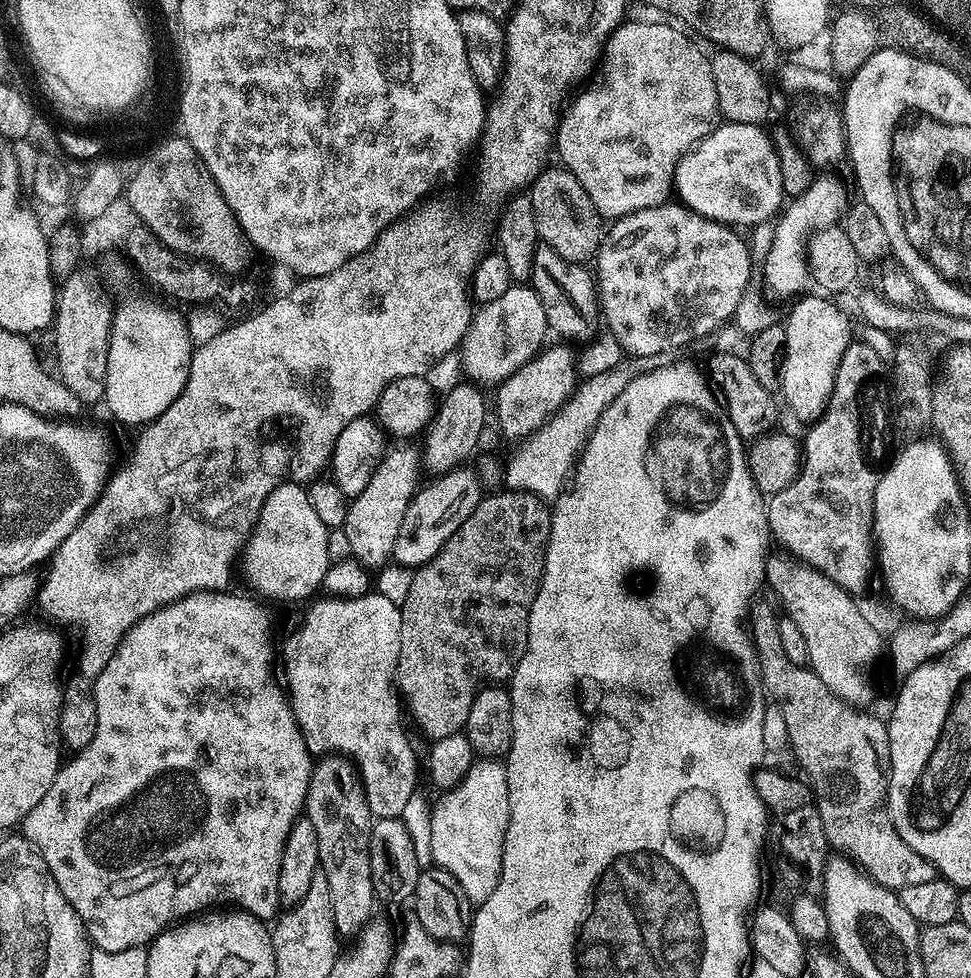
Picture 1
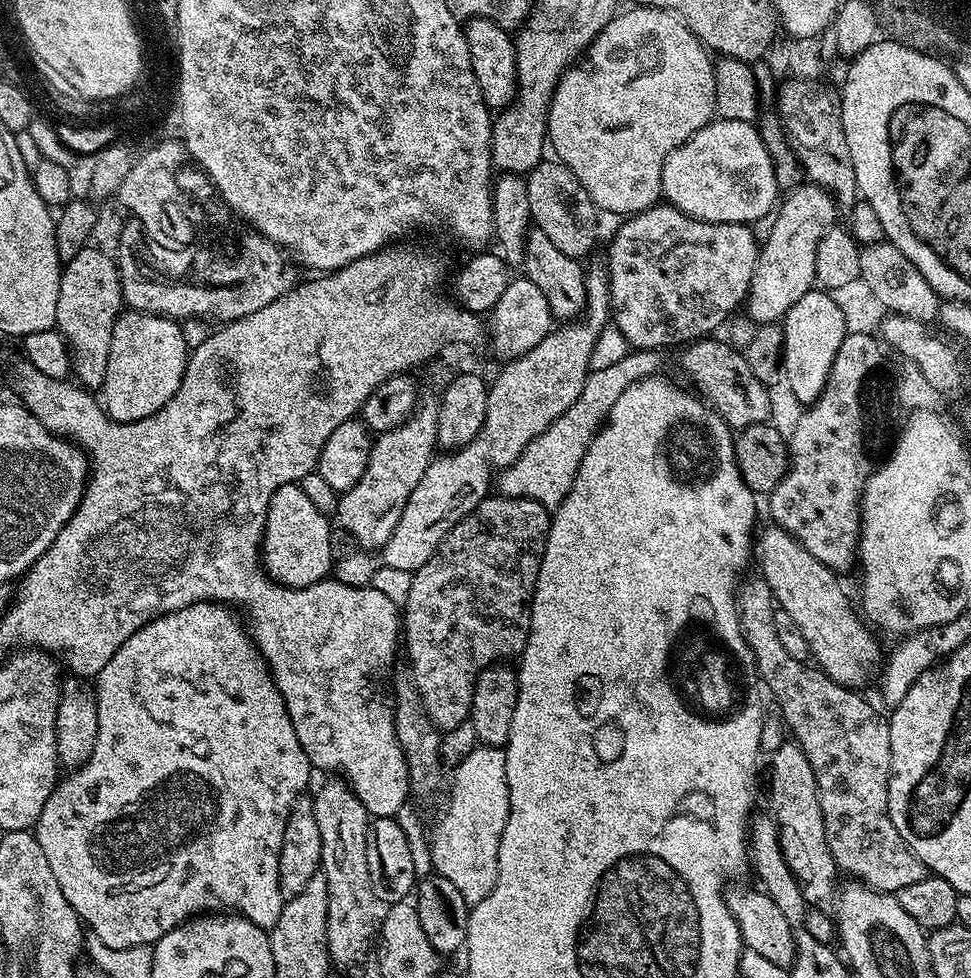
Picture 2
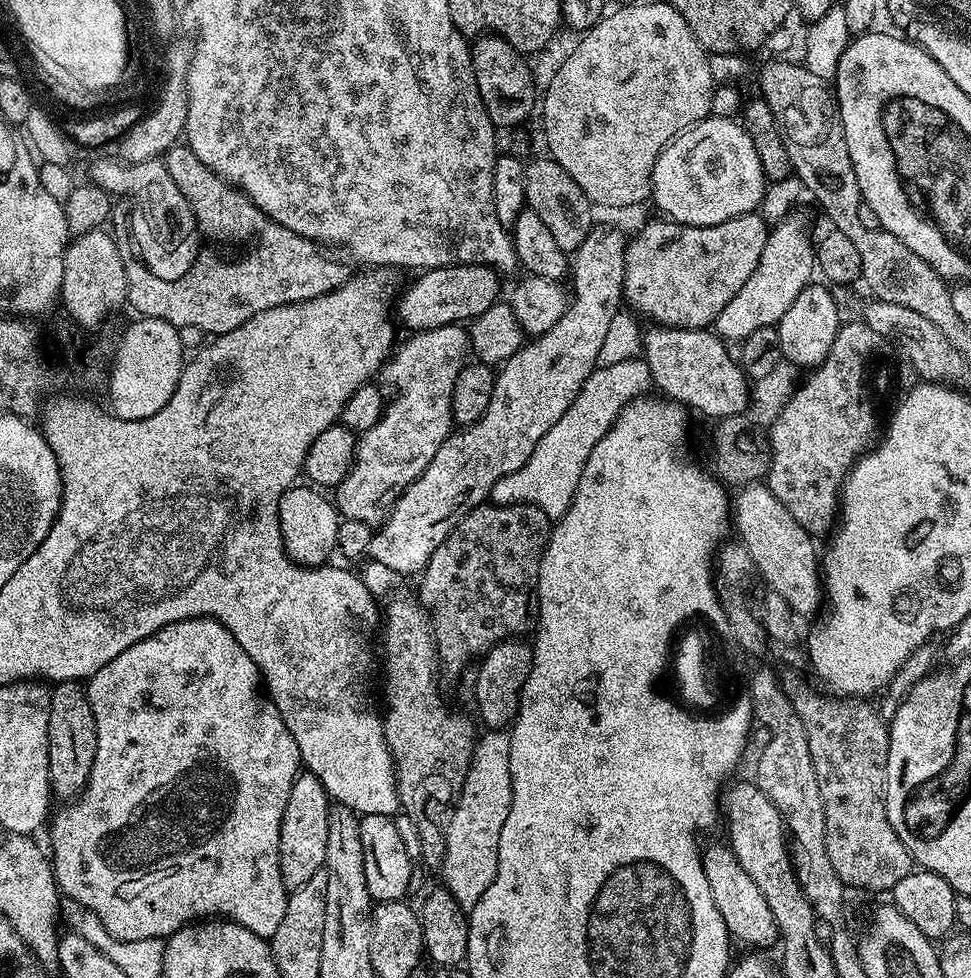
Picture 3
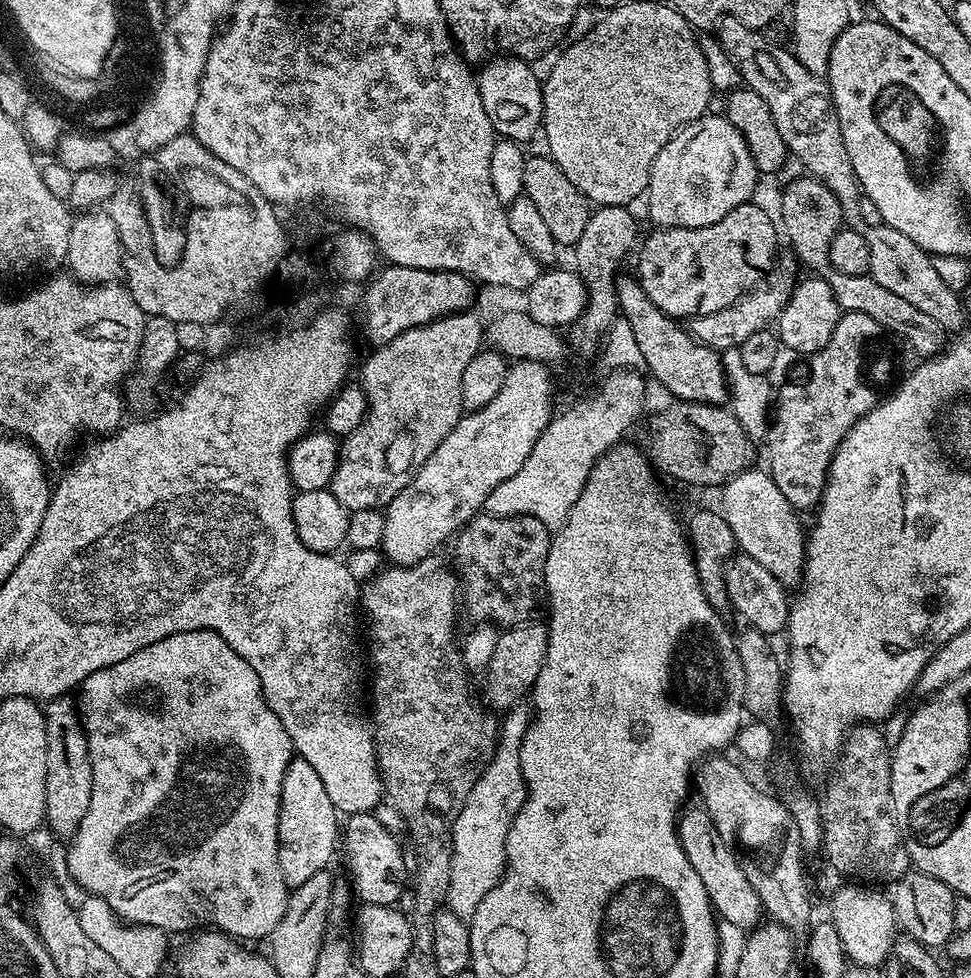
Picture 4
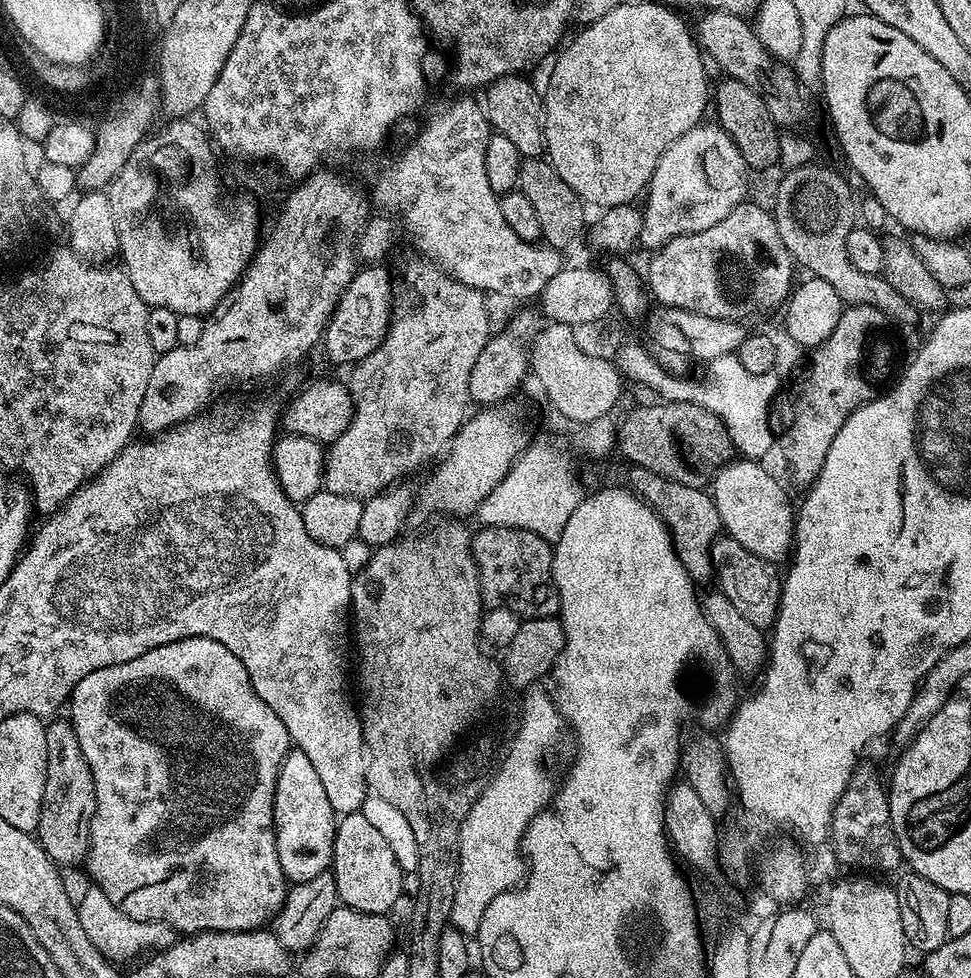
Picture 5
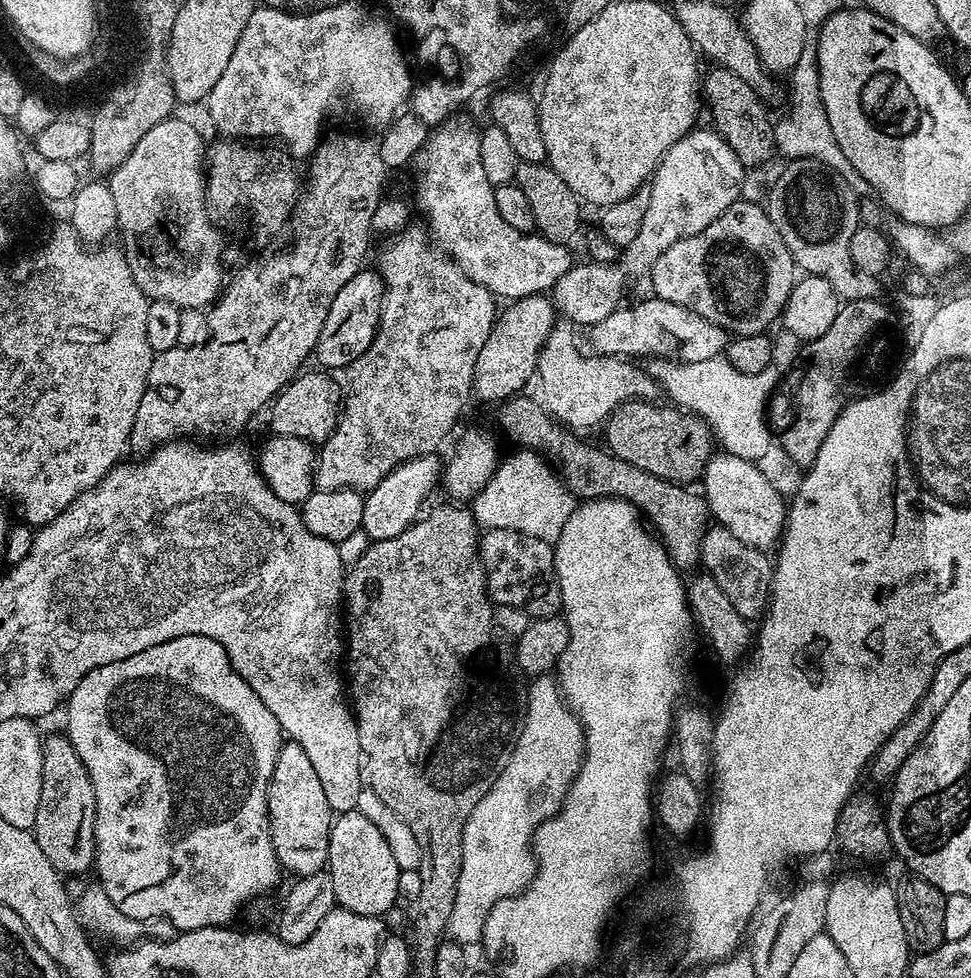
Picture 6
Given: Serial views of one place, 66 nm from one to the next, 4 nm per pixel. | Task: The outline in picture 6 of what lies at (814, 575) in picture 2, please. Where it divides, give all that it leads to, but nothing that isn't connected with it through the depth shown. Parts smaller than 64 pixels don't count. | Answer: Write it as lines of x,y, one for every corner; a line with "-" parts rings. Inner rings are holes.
716,454
708,461
702,477
702,495
708,502
711,519
725,527
735,538
750,547
763,550
775,549
779,545
788,519
786,500
768,481
759,463
740,457

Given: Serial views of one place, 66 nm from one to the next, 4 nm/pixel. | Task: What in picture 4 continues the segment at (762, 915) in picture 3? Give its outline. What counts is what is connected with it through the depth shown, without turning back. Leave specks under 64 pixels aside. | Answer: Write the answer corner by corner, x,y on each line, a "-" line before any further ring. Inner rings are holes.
703,806
685,807
677,819
676,833
690,866
694,866
698,878
702,878
702,886
706,886
706,894
715,915
745,930
757,927
762,920
760,899
758,894
754,894
754,886
750,886
750,878
746,878
746,870
742,870
733,845
728,844
722,834
718,834
714,818
710,818

